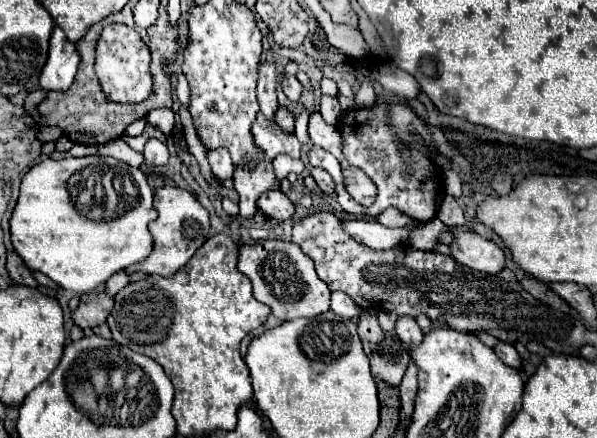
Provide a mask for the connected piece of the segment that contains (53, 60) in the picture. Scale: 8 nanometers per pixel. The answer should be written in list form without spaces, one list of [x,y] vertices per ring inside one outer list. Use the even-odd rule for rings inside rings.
[[[54,27],[52,37],[50,37],[50,49],[48,49],[48,59],[46,65],[42,67],[40,73],[40,87],[46,91],[66,91],[70,89],[76,69],[78,69],[80,57],[74,47],[62,33],[62,29]]]

